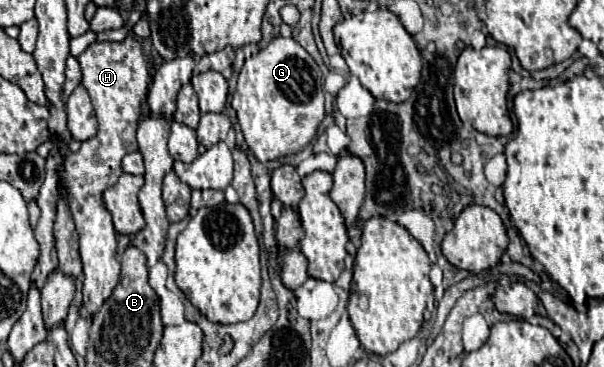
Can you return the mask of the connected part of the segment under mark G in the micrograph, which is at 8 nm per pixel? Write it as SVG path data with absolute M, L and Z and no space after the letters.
M276 37L268 47L248 57L232 97L244 139L262 163L302 151L316 137L318 125L324 119L322 105L322 73L308 51L292 37Z

